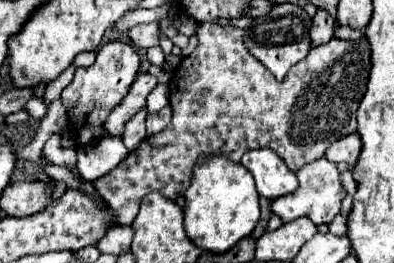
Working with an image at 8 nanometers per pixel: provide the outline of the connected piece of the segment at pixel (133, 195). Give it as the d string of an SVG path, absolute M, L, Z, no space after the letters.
M198 24L198 46L186 56L176 68L168 88L170 88L170 106L172 106L172 122L158 134L148 136L140 142L136 150L132 150L110 174L98 178L94 182L96 190L114 212L116 224L130 226L138 214L140 200L156 190L166 198L176 198L184 194L192 166L196 158L222 154L232 162L240 162L240 158L254 148L272 148L292 172L298 172L306 162L318 160L324 156L326 148L336 140L356 132L356 110L366 94L368 74L370 74L370 42L362 34L360 40L338 40L316 46L310 54L292 66L282 82L278 82L272 72L256 60L244 46L244 30L234 26L218 26L218 24Z

